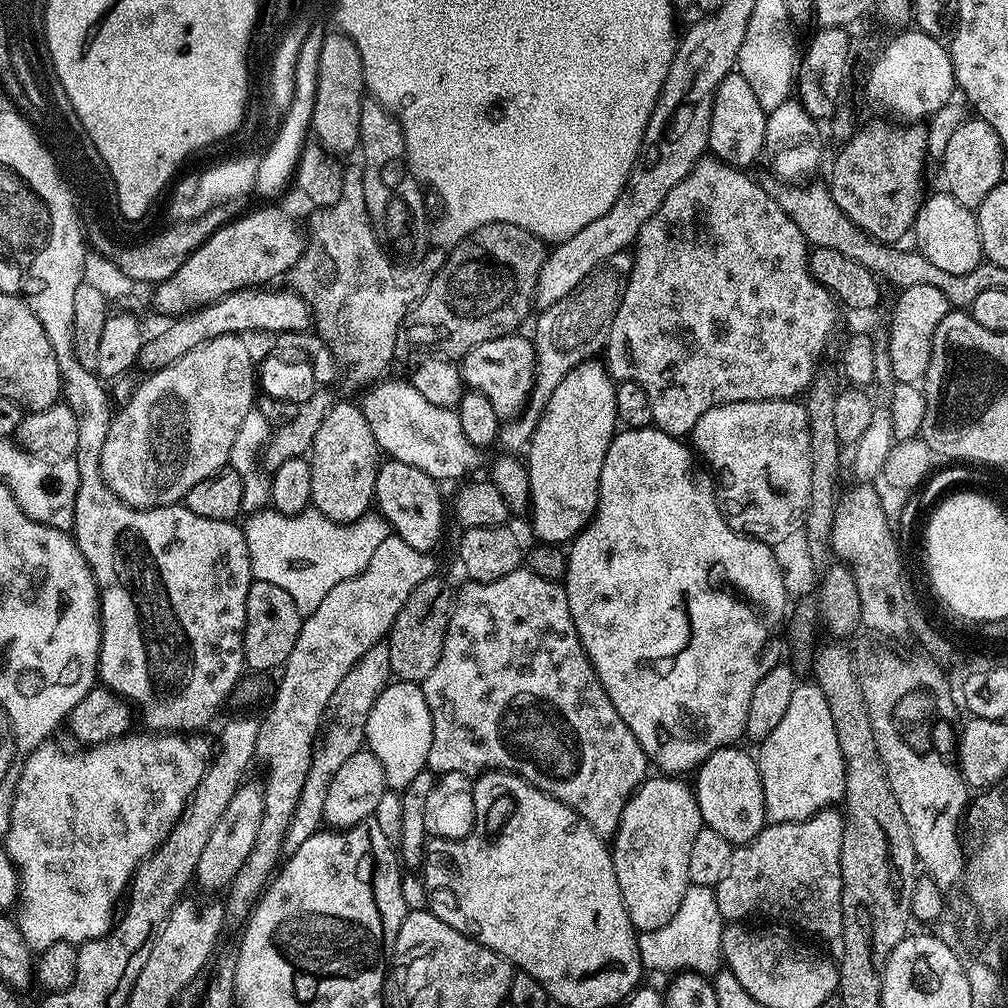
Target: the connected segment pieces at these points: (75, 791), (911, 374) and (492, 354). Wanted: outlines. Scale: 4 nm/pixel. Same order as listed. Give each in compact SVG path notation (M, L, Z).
M128 734L118 740L108 740L105 744L94 744L83 750L76 750L80 752L63 752L58 745L52 744L53 742L45 742L27 753L28 761L25 762L24 769L16 780L16 793L12 796L12 813L8 816L8 833L2 840L2 846L8 851L8 857L20 873L18 923L22 930L22 938L33 950L52 946L54 942L70 942L79 946L94 938L102 938L114 927L118 905L125 899L132 877L136 875L137 866L152 855L160 847L160 843L168 837L170 830L184 813L184 807L188 805L188 799L194 794L198 782L202 782L202 774L206 774L208 765L212 762L214 744L213 741L208 741L204 734L132 735Z
M910 286L903 289L899 295L896 305L892 308L892 321L888 324L888 345L886 345L892 378L897 384L919 385L930 362L934 330L938 330L938 322L946 318L950 305L946 294L942 294L942 290L934 286Z
M521 334L494 338L490 342L482 342L474 346L459 361L460 379L473 392L480 392L486 398L490 398L490 406L494 406L494 414L498 414L501 421L507 422L513 416L519 416L524 405L528 403L528 397L532 394L532 381L536 378L536 346L531 339L528 340Z

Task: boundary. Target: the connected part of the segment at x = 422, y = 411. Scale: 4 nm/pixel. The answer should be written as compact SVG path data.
M388 379L373 383L364 400L359 401L381 453L422 470L422 474L430 474L438 482L456 480L479 466L481 449L475 448L462 434L462 422L458 422L458 414L453 409L434 406L407 379Z

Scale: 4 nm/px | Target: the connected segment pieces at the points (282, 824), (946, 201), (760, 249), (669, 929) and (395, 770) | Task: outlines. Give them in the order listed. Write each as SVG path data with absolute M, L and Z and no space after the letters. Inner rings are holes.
M389 534L359 575L334 586L319 602L318 609L301 621L298 639L280 670L268 717L260 720L256 755L259 763L264 763L264 813L254 848L226 890L226 916L231 923L233 920L240 926L247 921L281 863L286 830L294 806L298 806L306 774L310 774L312 745L320 731L325 706L358 658L388 634L412 590L435 575L433 559L431 553L416 551L406 546L402 538Z
M937 190L921 203L914 225L914 248L921 252L933 266L947 270L950 274L970 274L980 263L984 251L982 238L978 234L978 222L973 209L962 206L958 198Z
M705 156L692 168L690 174L674 186L666 199L642 226L634 245L632 273L628 275L628 285L620 299L620 305L614 318L614 326L608 335L606 345L606 367L613 381L633 380L646 390L652 407L652 424L666 434L677 438L687 437L694 430L698 418L714 406L730 402L747 400L787 400L807 393L808 387L818 375L816 367L820 364L820 355L836 328L837 301L813 278L808 269L810 245L804 239L802 230L794 225L780 206L761 185L748 176L743 169L730 167L713 156Z
M689 884L686 894L682 894L682 903L674 918L666 922L659 930L646 930L636 937L638 954L645 969L651 972L679 974L685 970L699 972L709 978L716 975L722 964L722 934L726 921L718 910L716 893L713 889L697 884Z
M397 679L390 682L378 694L378 702L374 702L374 710L370 710L370 718L366 718L364 739L367 751L382 762L384 777L388 788L403 790L418 778L418 774L428 768L428 755L432 745L434 722L430 714L430 706L426 706L424 689L419 683L408 683Z

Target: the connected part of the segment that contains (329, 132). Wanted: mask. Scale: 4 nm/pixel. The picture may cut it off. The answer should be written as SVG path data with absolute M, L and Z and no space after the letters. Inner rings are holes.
M339 30L330 31L322 42L322 50L318 54L318 86L316 87L316 101L314 102L314 114L310 125L311 135L317 136L319 147L329 154L335 152L357 151L359 145L359 119L362 113L362 104L366 97L364 87L364 71L362 70L362 58L358 54L358 46L348 36Z

